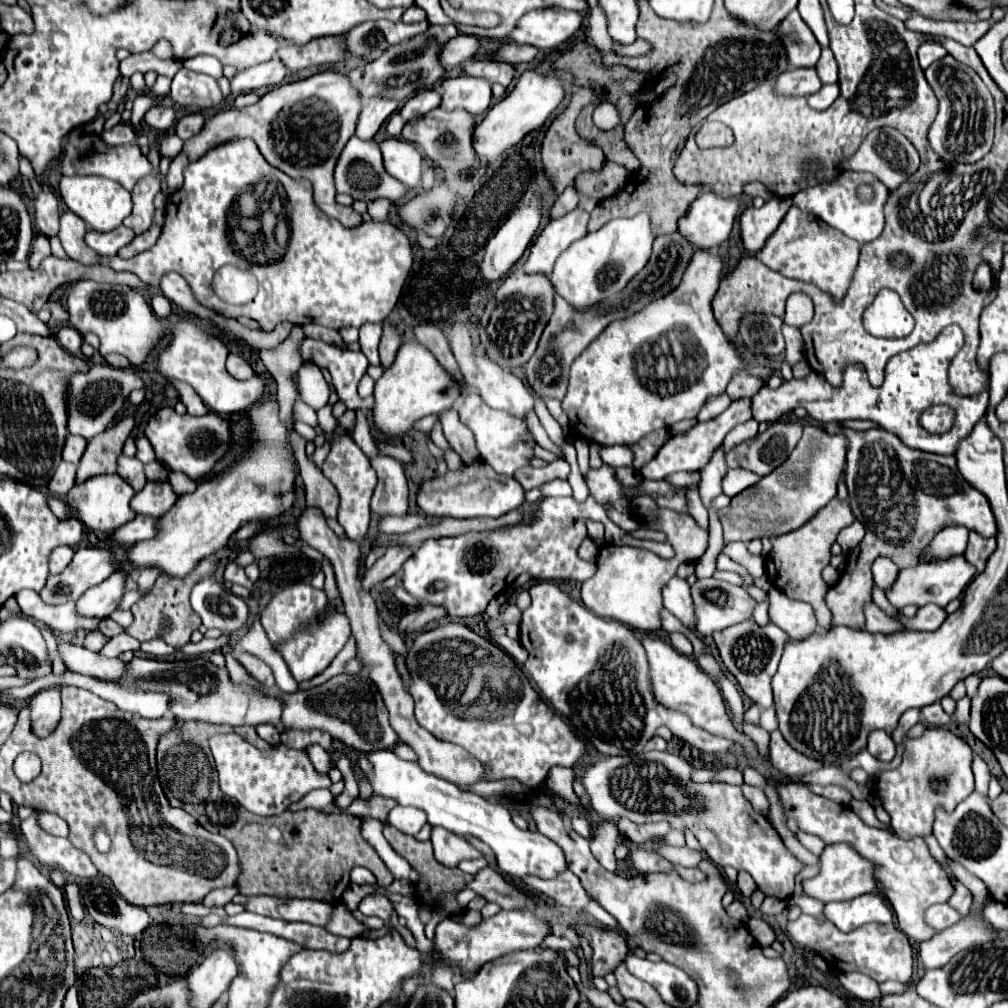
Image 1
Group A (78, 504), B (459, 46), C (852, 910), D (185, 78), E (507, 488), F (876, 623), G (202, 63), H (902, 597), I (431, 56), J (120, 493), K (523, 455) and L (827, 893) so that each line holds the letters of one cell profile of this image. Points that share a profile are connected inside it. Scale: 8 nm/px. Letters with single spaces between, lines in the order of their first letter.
A J
B
C
D
E
F
G
H
I
K
L

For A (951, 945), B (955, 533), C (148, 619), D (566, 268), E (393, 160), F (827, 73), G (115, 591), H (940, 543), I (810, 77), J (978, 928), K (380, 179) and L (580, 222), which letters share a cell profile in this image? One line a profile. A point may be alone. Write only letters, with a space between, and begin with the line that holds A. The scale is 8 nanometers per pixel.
A J
B H
C
D
E
F
G
I
K
L

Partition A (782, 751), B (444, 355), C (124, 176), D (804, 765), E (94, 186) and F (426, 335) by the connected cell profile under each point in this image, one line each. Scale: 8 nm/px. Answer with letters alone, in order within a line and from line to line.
A D
B F
C
E

